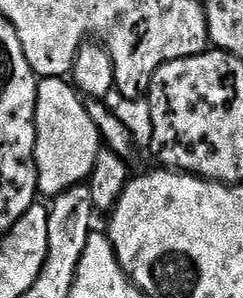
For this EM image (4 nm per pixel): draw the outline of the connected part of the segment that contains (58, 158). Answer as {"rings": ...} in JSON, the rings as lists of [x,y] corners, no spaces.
{"rings":[[[45,77],[36,87],[36,146],[34,159],[36,160],[36,188],[45,198],[51,199],[70,191],[76,185],[83,185],[91,178],[98,159],[102,142],[100,132],[90,119],[85,98],[81,96],[71,80],[63,77]]]}

